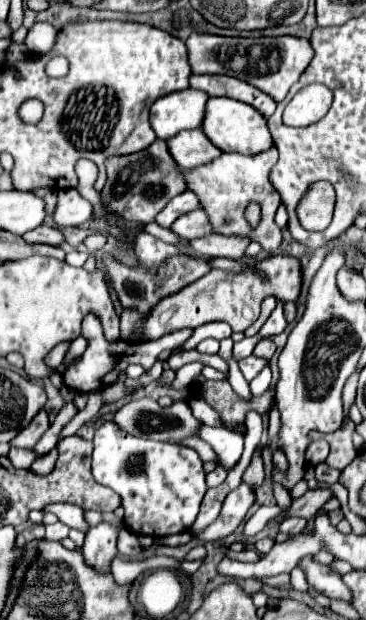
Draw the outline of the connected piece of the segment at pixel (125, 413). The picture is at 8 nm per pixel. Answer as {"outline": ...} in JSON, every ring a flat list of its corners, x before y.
{"outline":[[134,398,134,400,128,400,122,408,116,410,112,422,116,426,120,426,120,430,128,432,130,436,136,436,136,438,146,438,146,440,182,440,186,436,192,436,196,434,196,428,200,426,200,422,192,416,192,410,190,406,184,402,184,400,174,400,172,406,158,406,156,400,152,398]]}

